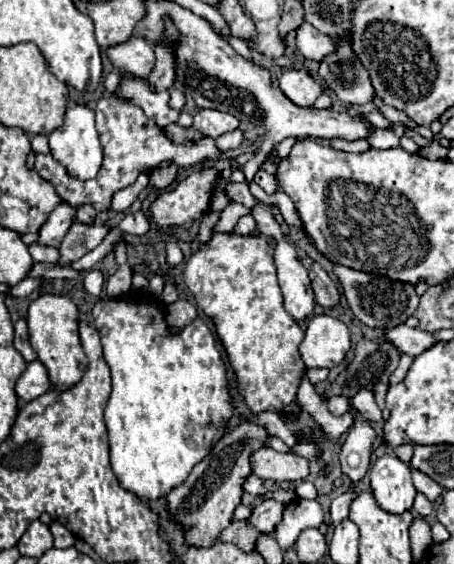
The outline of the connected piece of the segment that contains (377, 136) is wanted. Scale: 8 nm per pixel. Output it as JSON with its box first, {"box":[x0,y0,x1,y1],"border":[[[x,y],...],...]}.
{"box":[358,115,400,149],"border":[[[358,115],[358,119],[366,121],[366,125],[370,125],[370,129],[374,129],[374,133],[370,133],[370,137],[368,137],[370,147],[374,147],[374,149],[392,149],[392,147],[400,145],[398,137],[394,137],[394,133],[390,133],[390,129],[378,129],[378,127],[374,127],[366,119],[366,115]]]}

